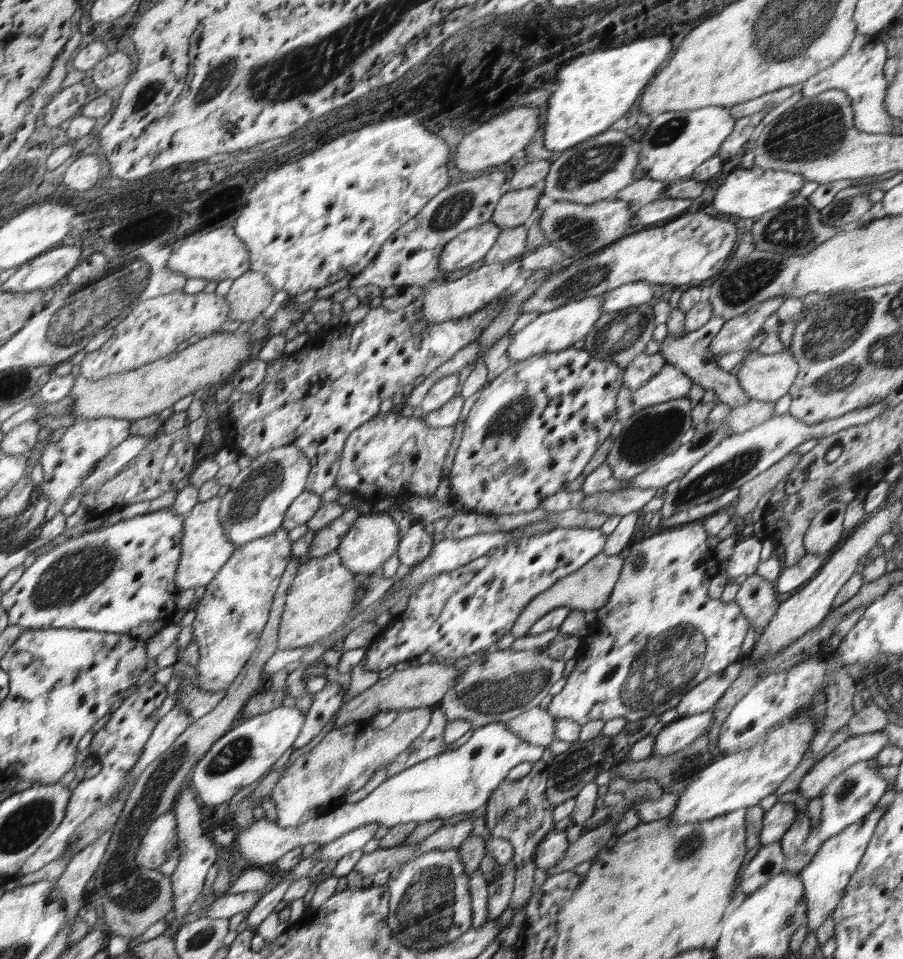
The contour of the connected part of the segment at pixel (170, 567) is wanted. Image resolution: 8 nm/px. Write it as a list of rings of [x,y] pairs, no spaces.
[[[162,509],[135,516],[130,519],[122,519],[111,527],[102,527],[101,529],[85,532],[84,534],[73,534],[71,538],[58,545],[53,551],[40,555],[28,564],[26,572],[16,586],[5,593],[3,598],[3,608],[9,615],[10,625],[20,626],[28,629],[88,629],[100,632],[119,632],[120,634],[129,634],[135,636],[138,640],[148,641],[159,632],[162,632],[174,620],[176,612],[180,609],[178,606],[178,597],[181,590],[179,588],[178,576],[179,568],[184,558],[183,540],[186,538],[186,520],[184,514],[178,514],[175,510]]]

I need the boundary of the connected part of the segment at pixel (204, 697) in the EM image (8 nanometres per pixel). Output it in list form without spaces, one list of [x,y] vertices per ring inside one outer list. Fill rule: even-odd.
[[[189,683],[181,692],[176,705],[178,705],[178,703],[181,704],[181,706],[194,717],[194,721],[198,721],[204,718],[204,716],[208,716],[210,712],[213,712],[222,700],[226,698],[227,694],[227,690],[206,692],[199,686],[197,687]]]

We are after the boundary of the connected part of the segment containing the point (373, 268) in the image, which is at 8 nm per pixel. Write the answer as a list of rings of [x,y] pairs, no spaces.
[[[492,172],[472,180],[448,185],[434,199],[430,199],[414,218],[398,227],[378,250],[372,262],[356,275],[349,284],[355,291],[358,288],[375,285],[384,290],[395,287],[399,290],[415,286],[424,289],[423,320],[427,323],[447,323],[471,315],[490,303],[492,298],[500,296],[520,272],[522,255],[506,262],[483,265],[478,270],[470,271],[466,276],[447,282],[443,280],[448,271],[440,271],[440,259],[448,243],[456,236],[471,228],[491,221],[496,204],[503,198],[506,176],[502,172]]]

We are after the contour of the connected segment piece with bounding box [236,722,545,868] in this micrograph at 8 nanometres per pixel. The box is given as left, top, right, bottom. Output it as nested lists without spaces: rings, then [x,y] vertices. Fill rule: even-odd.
[[[502,722],[486,724],[478,728],[460,748],[401,770],[384,780],[364,799],[352,804],[344,803],[326,816],[284,828],[265,815],[264,819],[256,819],[255,814],[248,828],[240,828],[236,848],[250,867],[266,868],[278,864],[281,857],[294,848],[310,842],[325,845],[366,824],[378,822],[381,826],[393,827],[412,821],[423,823],[450,818],[454,814],[472,813],[485,806],[492,792],[507,778],[509,770],[524,762],[538,763],[544,751],[544,746],[523,741]]]

